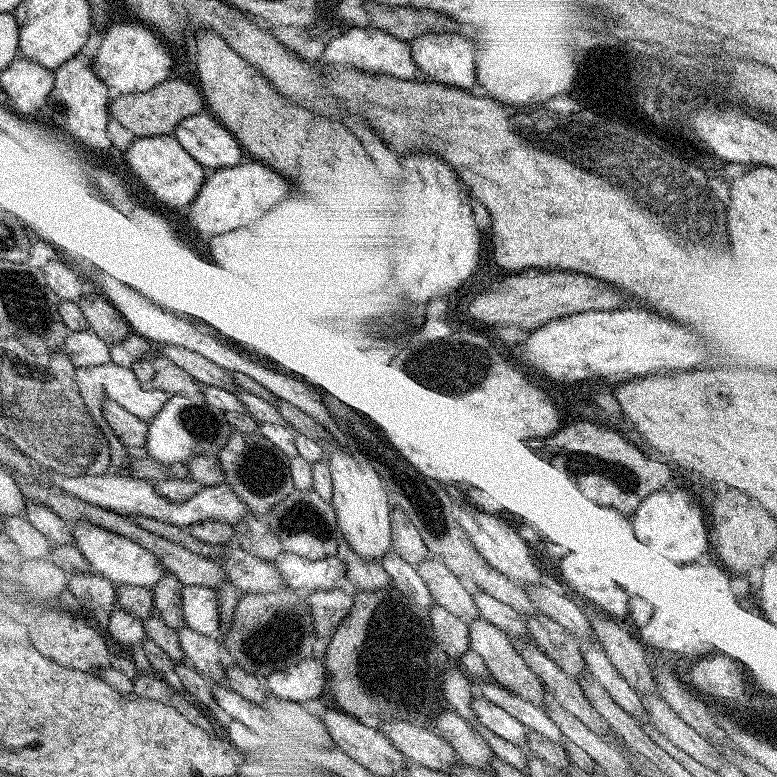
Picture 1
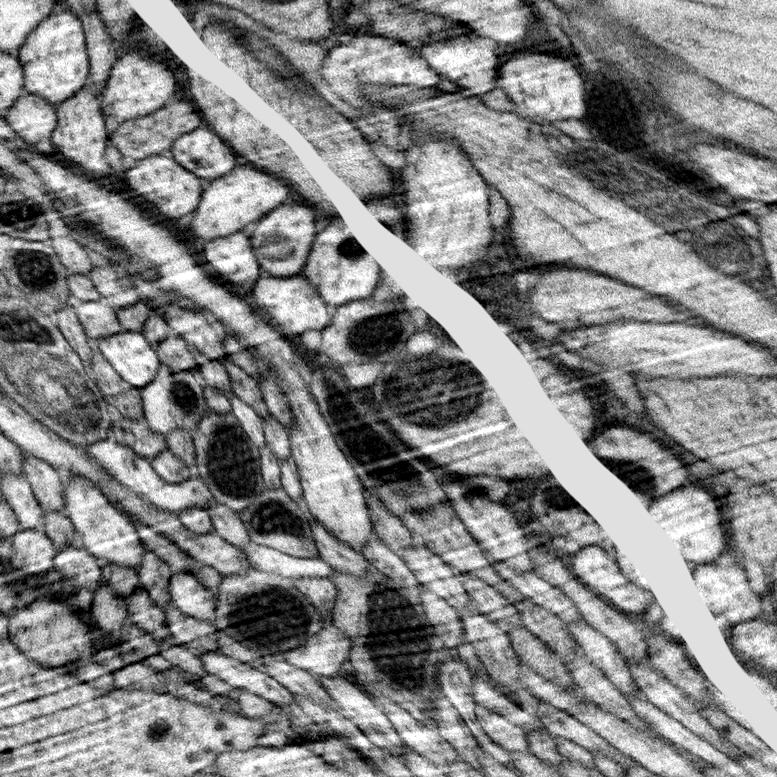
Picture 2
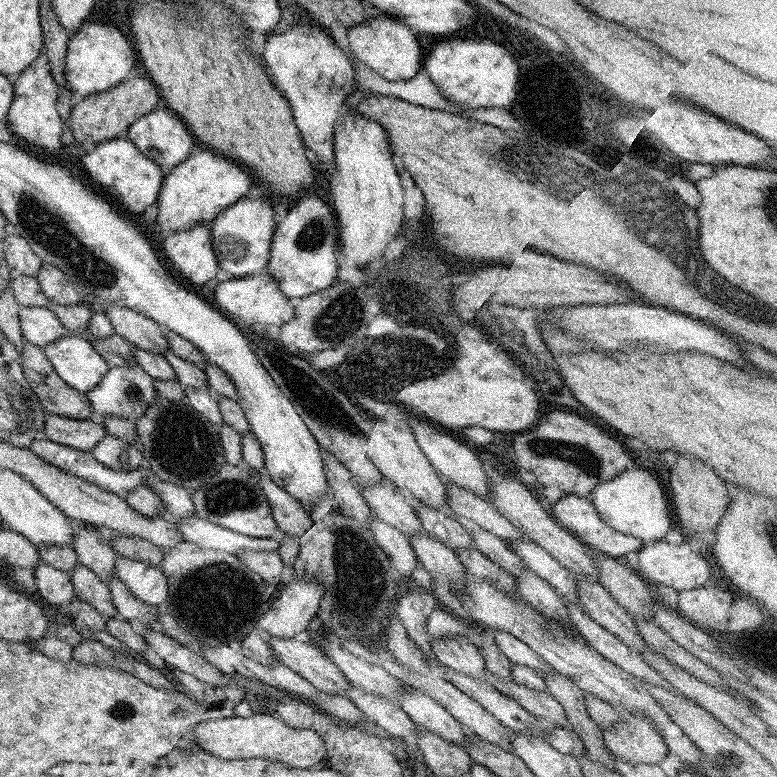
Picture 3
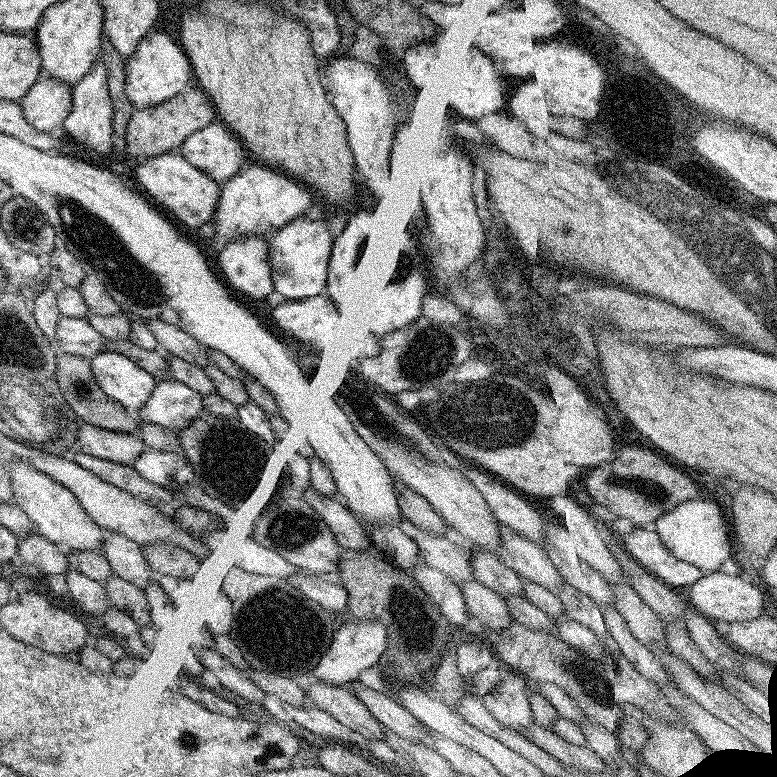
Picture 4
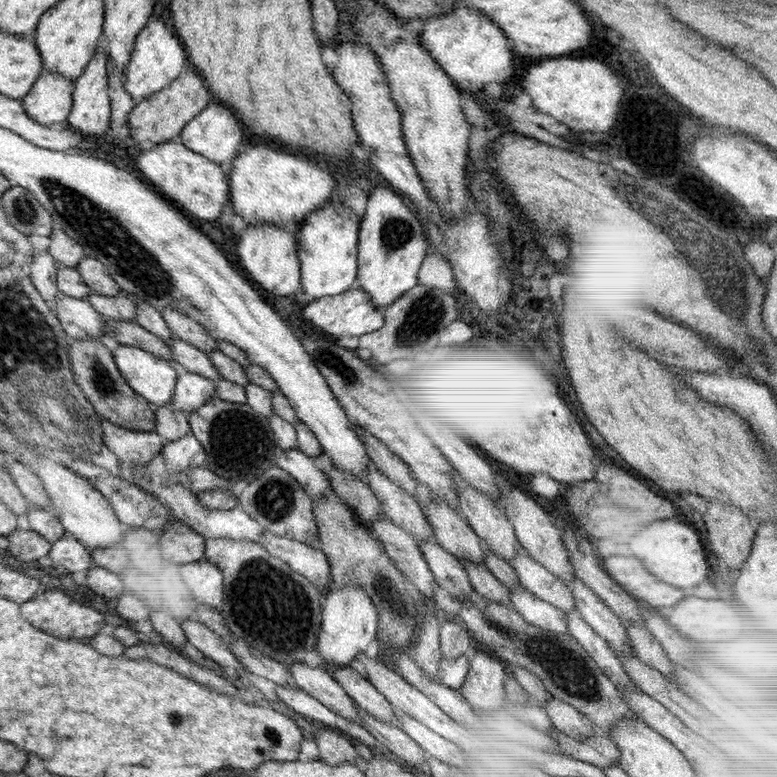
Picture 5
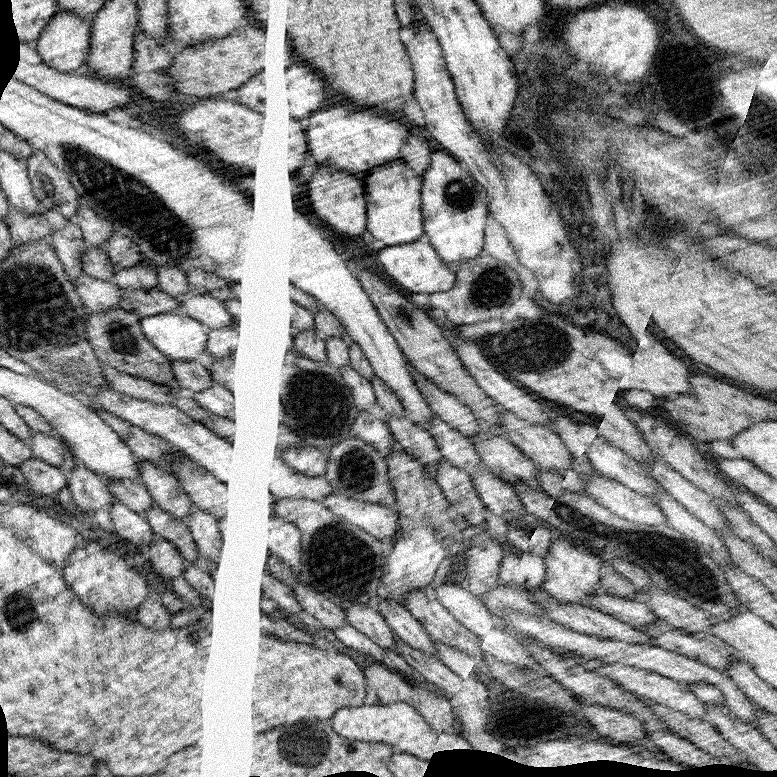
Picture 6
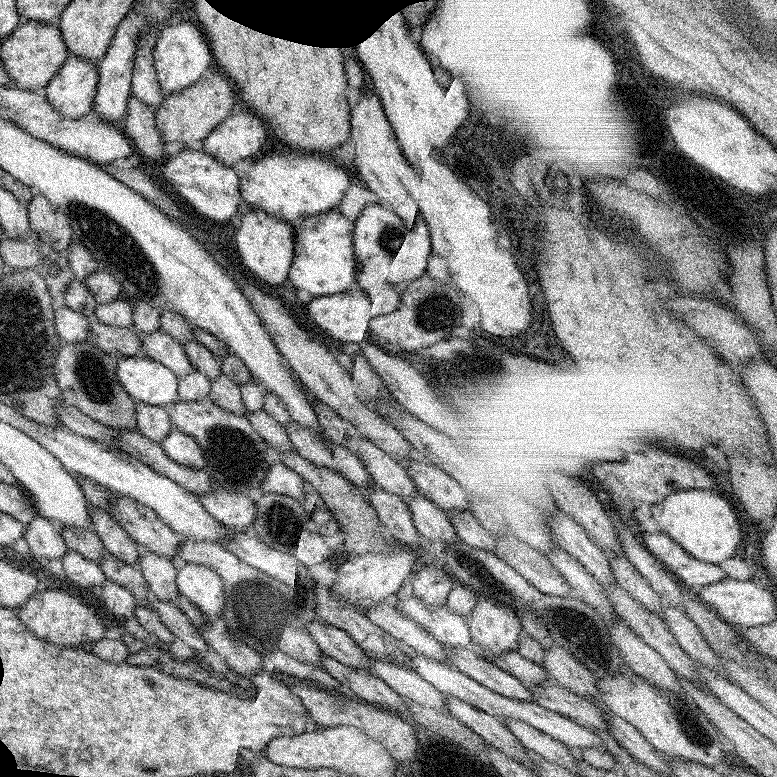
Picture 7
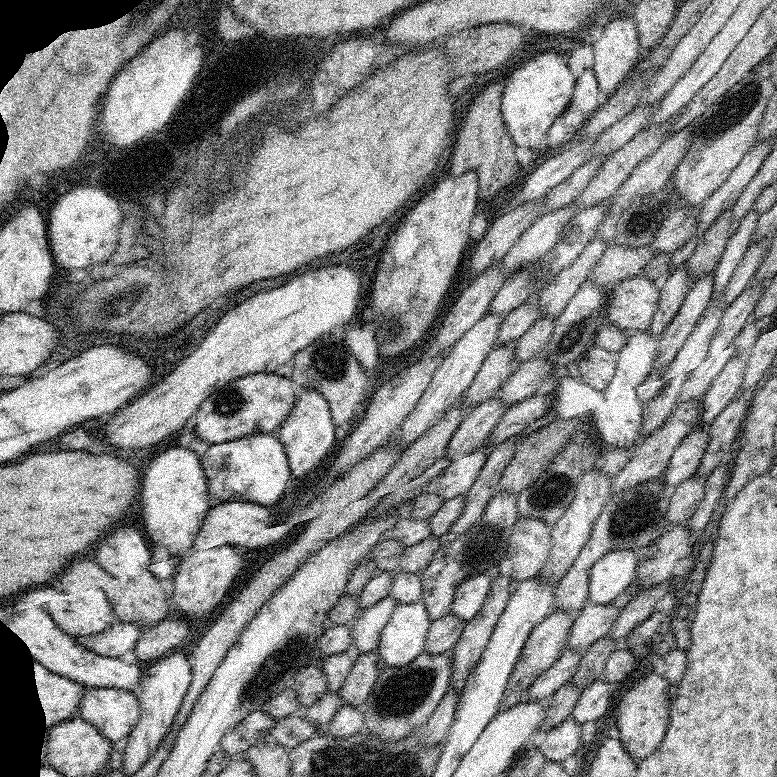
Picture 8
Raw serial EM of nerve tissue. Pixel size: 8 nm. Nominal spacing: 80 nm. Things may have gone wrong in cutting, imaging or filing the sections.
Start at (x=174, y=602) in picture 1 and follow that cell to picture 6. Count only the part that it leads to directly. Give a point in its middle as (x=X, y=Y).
(x=168, y=492)

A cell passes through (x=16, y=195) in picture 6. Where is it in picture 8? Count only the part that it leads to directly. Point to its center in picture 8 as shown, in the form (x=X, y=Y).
(x=236, y=774)

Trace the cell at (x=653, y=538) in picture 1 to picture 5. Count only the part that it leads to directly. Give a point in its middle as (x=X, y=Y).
(x=673, y=551)

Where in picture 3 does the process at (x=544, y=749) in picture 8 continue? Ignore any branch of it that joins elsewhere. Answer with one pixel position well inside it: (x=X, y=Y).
(x=2, y=546)

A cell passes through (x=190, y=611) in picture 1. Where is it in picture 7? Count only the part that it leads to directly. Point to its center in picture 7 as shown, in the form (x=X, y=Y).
(x=204, y=588)

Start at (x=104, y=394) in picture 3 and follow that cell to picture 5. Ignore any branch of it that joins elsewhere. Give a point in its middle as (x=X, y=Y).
(x=192, y=392)

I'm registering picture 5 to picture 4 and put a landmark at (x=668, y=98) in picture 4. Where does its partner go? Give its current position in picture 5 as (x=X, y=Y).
(x=674, y=113)

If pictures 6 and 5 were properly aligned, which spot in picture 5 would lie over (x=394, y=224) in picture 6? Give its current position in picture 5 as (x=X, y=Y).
(x=333, y=272)

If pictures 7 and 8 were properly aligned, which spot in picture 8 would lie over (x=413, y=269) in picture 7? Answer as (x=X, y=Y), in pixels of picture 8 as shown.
(x=287, y=391)

